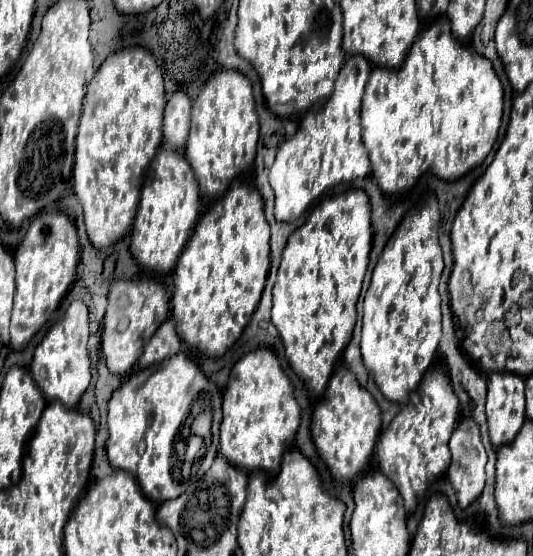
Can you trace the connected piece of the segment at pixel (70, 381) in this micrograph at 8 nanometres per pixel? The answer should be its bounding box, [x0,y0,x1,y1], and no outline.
[31,299,91,407]

